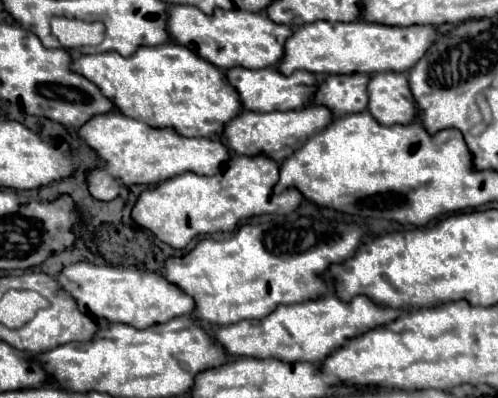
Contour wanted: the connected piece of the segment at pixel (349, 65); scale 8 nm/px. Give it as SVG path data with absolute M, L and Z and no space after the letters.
M316 21L294 29L286 39L284 55L278 63L278 71L290 75L294 71L310 71L314 75L372 75L378 71L408 71L434 43L434 27L386 27L364 21L350 23L328 23Z

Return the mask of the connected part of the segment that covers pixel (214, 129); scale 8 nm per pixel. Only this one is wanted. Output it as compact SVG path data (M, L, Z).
M168 41L154 47L140 47L130 57L122 57L116 51L98 53L98 55L75 56L72 61L72 69L78 75L84 75L88 81L92 81L102 95L114 103L116 111L130 119L138 119L154 129L176 129L176 133L184 137L214 137L222 131L222 127L240 113L240 99L238 93L226 83L224 73L214 67L212 63L200 59L190 49Z

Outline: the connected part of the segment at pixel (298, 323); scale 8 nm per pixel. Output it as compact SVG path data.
M328 293L306 303L278 305L264 319L244 319L234 325L216 327L216 339L220 339L220 347L224 347L228 355L236 357L284 359L284 363L308 359L308 363L322 363L324 357L338 349L348 337L356 337L372 327L390 323L396 317L396 309L380 307L364 295L358 295L350 303L344 303L336 295Z

